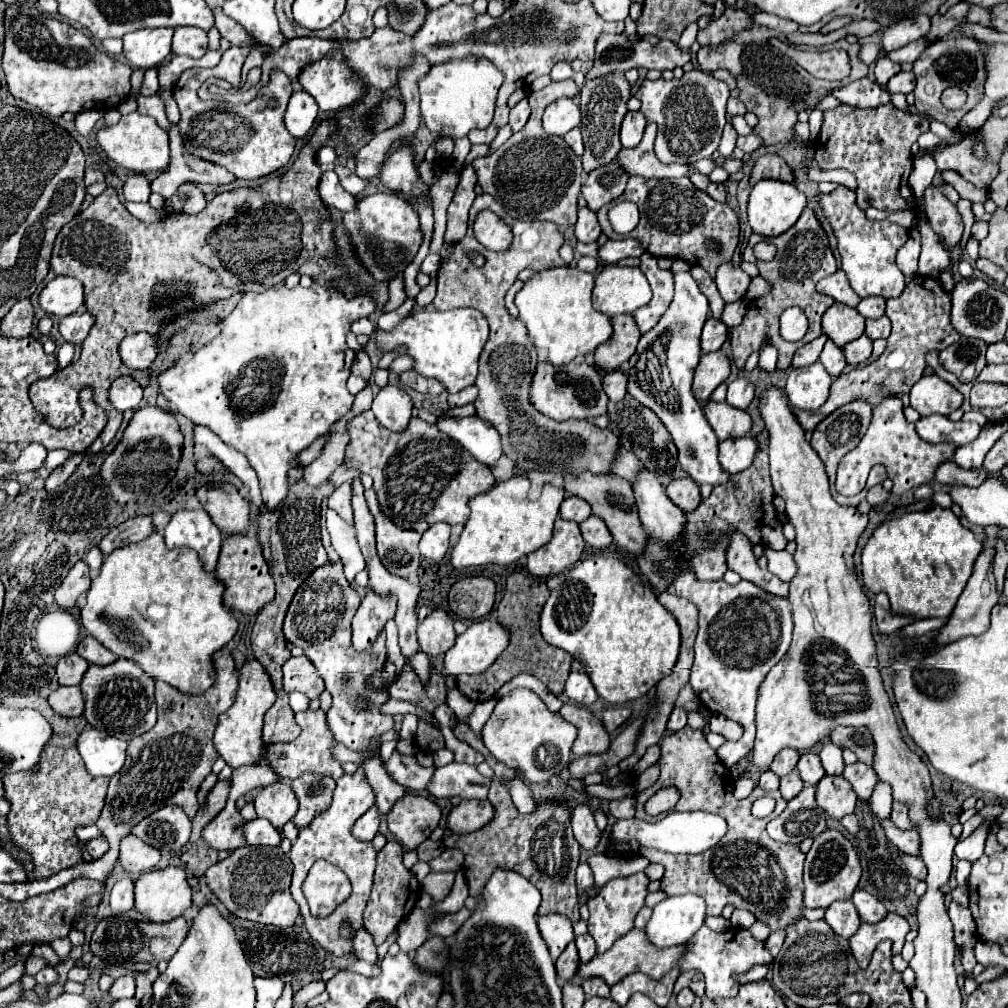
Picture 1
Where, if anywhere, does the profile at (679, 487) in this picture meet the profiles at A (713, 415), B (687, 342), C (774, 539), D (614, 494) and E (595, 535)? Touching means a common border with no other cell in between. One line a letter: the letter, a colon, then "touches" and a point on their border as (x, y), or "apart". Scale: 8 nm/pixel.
A: apart
B: touches (693, 480)
C: touches (695, 508)
D: apart
E: apart

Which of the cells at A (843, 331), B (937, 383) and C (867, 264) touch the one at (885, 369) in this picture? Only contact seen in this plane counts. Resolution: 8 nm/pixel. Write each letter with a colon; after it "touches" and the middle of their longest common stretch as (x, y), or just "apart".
A: apart
B: touches (915, 383)
C: touches (900, 293)

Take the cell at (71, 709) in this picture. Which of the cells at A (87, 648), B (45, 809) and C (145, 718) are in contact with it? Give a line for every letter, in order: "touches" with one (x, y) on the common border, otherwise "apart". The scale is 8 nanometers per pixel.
A: apart
B: touches (60, 713)
C: touches (83, 699)

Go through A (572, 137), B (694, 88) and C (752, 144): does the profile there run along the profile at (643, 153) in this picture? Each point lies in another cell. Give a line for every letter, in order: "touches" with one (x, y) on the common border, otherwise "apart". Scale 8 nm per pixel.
A: apart
B: touches (655, 152)
C: apart

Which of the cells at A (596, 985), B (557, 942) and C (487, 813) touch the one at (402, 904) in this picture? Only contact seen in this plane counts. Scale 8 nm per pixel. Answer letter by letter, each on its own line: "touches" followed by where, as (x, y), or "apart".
A: apart
B: apart
C: apart

